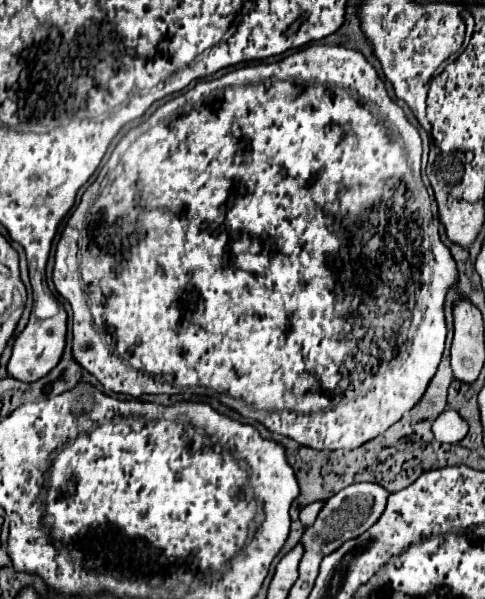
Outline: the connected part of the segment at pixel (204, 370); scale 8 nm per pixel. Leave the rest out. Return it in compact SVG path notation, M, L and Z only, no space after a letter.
M308 46L274 64L244 66L222 78L198 82L122 136L96 178L98 194L94 198L88 196L88 204L84 198L84 204L74 210L62 230L52 282L74 312L74 360L96 376L106 390L132 398L166 393L156 389L152 376L170 378L172 372L178 386L212 388L222 404L230 404L230 408L232 404L240 404L248 418L254 412L252 418L270 432L292 438L312 450L354 450L380 436L414 408L424 396L432 374L436 374L448 334L444 300L448 290L458 282L456 262L448 246L440 240L438 226L432 220L430 196L422 181L421 157L418 130L408 122L404 110L390 100L374 66L356 50L344 46Z

